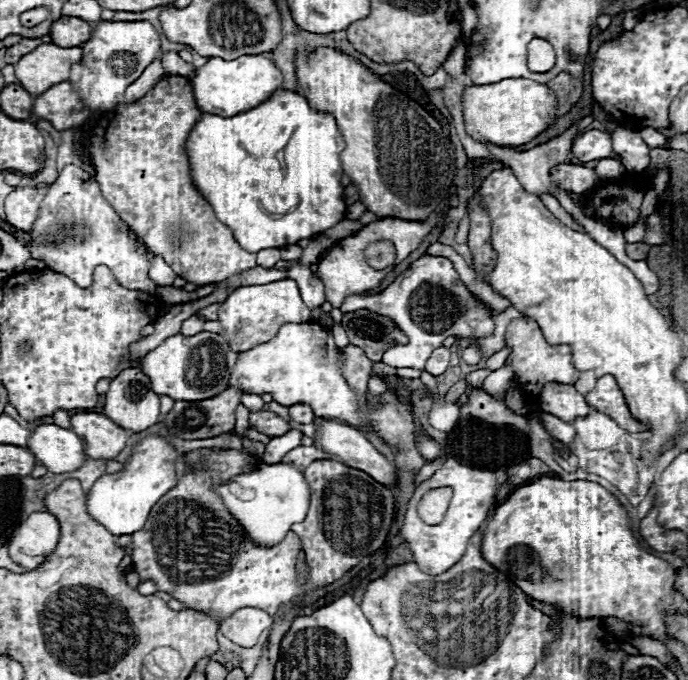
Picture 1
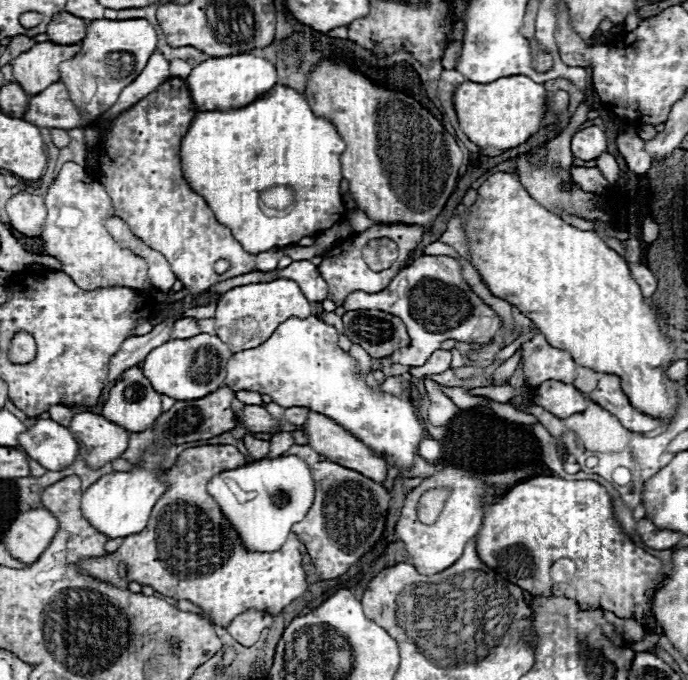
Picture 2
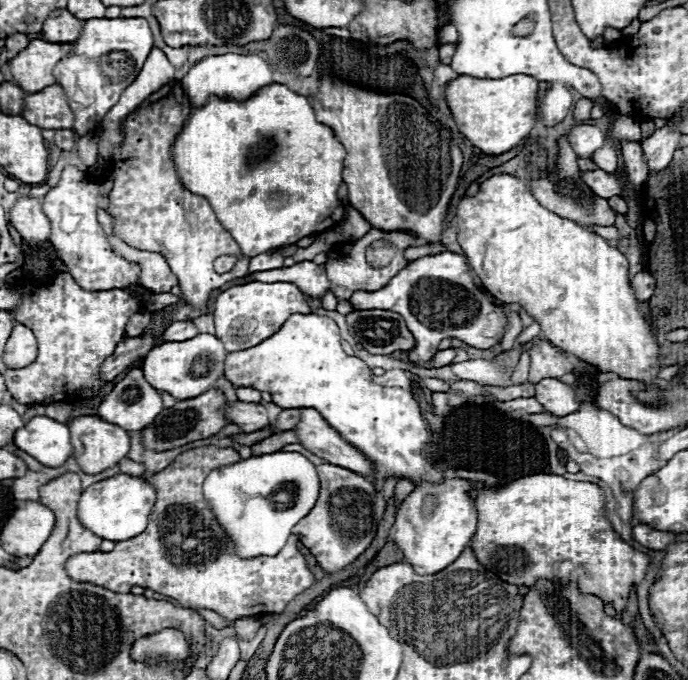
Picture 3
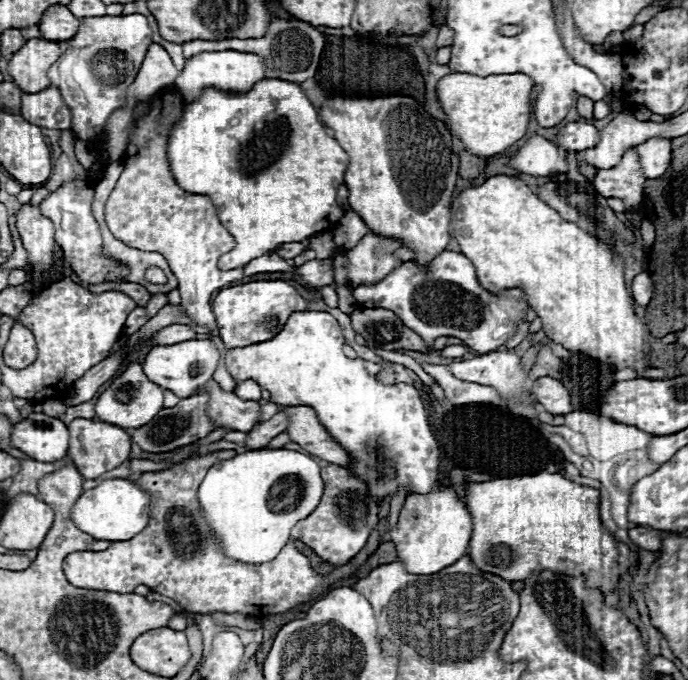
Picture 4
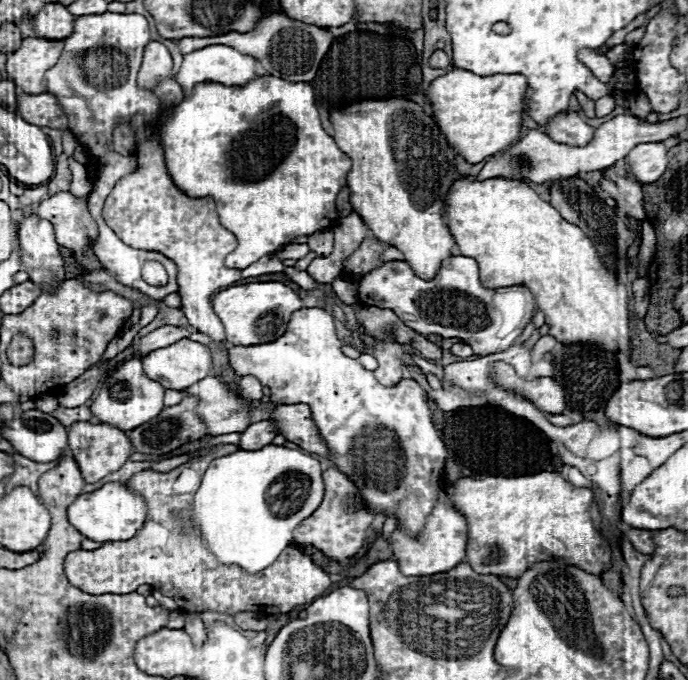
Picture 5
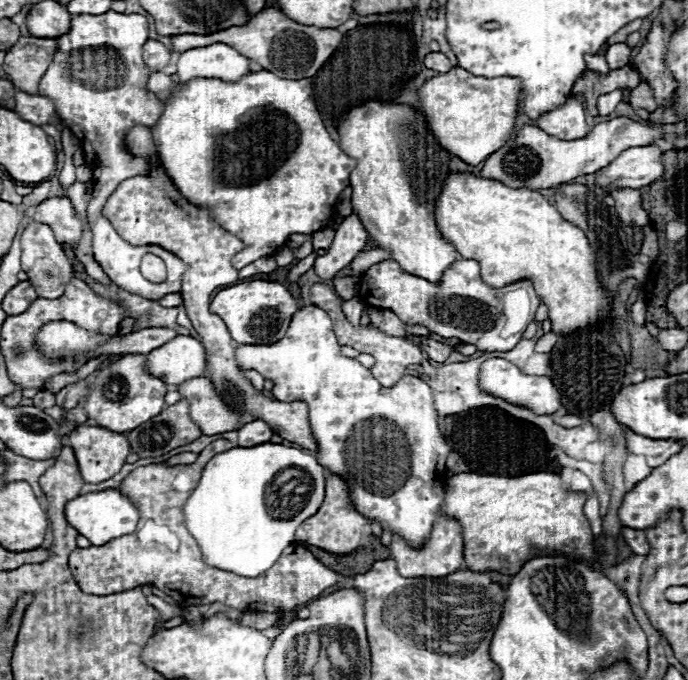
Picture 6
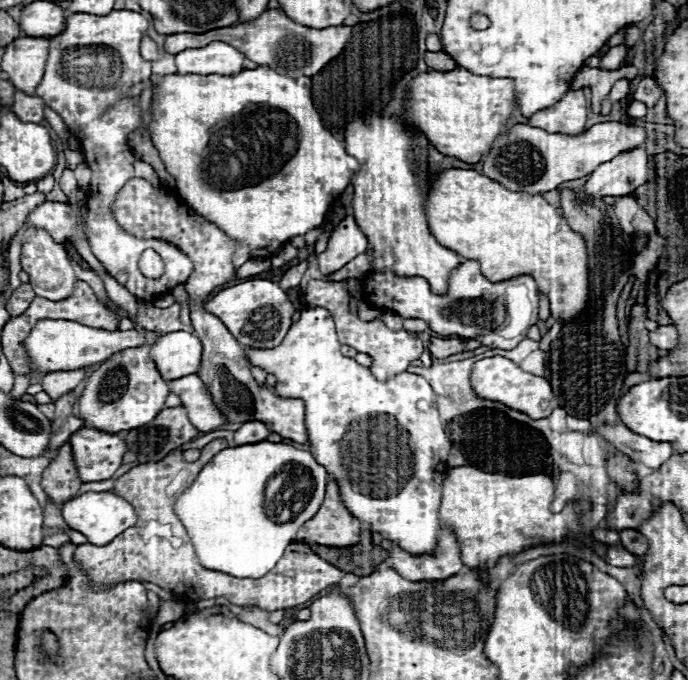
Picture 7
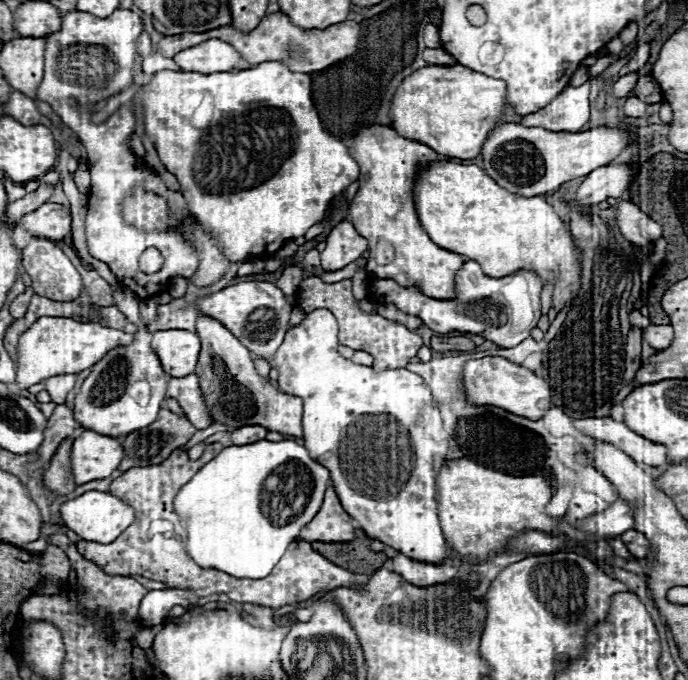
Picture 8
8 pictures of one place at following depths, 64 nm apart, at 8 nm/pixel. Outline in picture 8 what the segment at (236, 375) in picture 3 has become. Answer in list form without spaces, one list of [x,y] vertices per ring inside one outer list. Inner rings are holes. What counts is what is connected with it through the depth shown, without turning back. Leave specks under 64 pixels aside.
[[[316,308],[310,314],[304,316],[304,320],[296,326],[292,326],[286,332],[286,338],[282,342],[282,346],[276,350],[276,354],[268,360],[270,368],[278,370],[278,390],[284,394],[292,394],[292,396],[300,396],[304,400],[304,418],[302,418],[302,426],[304,426],[304,446],[310,450],[310,456],[314,456],[314,460],[318,460],[322,466],[326,466],[330,470],[330,478],[332,484],[338,492],[338,498],[342,502],[342,506],[346,508],[346,512],[350,512],[350,516],[354,520],[358,520],[360,528],[366,530],[366,534],[372,540],[380,540],[388,546],[392,546],[394,550],[414,558],[414,560],[426,560],[426,562],[442,562],[448,556],[448,548],[446,548],[446,540],[444,534],[440,530],[438,524],[438,516],[436,516],[436,508],[438,508],[438,490],[436,490],[436,474],[442,466],[442,462],[446,460],[448,454],[448,440],[450,436],[442,430],[442,418],[438,414],[438,406],[432,398],[430,388],[426,386],[426,382],[414,374],[408,372],[406,368],[400,370],[386,370],[386,372],[374,372],[370,366],[358,366],[348,358],[342,358],[338,354],[338,324],[336,318],[332,316],[330,310],[326,308]]]

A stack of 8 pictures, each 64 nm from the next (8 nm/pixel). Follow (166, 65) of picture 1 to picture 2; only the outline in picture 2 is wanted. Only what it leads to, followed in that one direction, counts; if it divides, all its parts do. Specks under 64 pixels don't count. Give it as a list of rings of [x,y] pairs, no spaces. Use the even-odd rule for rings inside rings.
[[[170,60],[170,74],[186,78],[192,72],[192,66],[186,60]]]

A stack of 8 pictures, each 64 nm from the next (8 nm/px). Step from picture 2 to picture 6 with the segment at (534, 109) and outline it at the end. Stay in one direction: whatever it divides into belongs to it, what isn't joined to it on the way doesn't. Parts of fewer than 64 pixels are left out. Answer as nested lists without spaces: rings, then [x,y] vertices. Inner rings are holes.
[[[456,66],[450,72],[424,82],[418,94],[422,102],[420,112],[426,116],[430,130],[438,136],[442,148],[456,154],[466,164],[476,166],[514,136],[520,92],[520,78],[484,78]]]

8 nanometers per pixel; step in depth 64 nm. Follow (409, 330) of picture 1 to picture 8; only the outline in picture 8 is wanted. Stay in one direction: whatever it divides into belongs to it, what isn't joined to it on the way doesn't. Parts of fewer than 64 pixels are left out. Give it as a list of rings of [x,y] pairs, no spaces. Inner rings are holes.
[[[474,260],[464,262],[464,266],[456,272],[454,278],[456,296],[452,300],[436,300],[426,296],[418,288],[404,288],[390,278],[374,278],[368,284],[370,298],[378,304],[394,304],[398,310],[410,316],[418,316],[428,328],[448,334],[448,332],[464,332],[478,334],[488,342],[498,344],[500,348],[514,348],[524,338],[530,336],[530,330],[536,328],[540,320],[540,292],[542,280],[528,270],[504,276],[490,278],[482,274],[480,266]]]

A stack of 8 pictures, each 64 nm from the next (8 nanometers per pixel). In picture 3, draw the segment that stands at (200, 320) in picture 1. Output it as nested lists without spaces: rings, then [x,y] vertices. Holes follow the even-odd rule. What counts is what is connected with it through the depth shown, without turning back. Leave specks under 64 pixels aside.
[[[190,320],[184,322],[172,322],[166,330],[164,330],[164,340],[166,342],[182,342],[182,340],[190,340],[198,334],[196,326]]]

